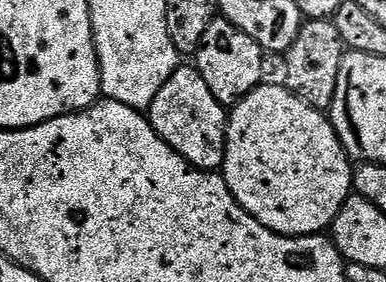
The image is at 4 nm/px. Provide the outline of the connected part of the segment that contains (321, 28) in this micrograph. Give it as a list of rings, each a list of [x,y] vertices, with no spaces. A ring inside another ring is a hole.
[[[304,20],[303,25],[299,28],[297,39],[293,39],[291,48],[285,54],[287,88],[315,109],[330,110],[333,95],[337,91],[337,71],[341,71],[341,59],[344,52],[345,46],[341,35],[337,35],[334,20]]]

